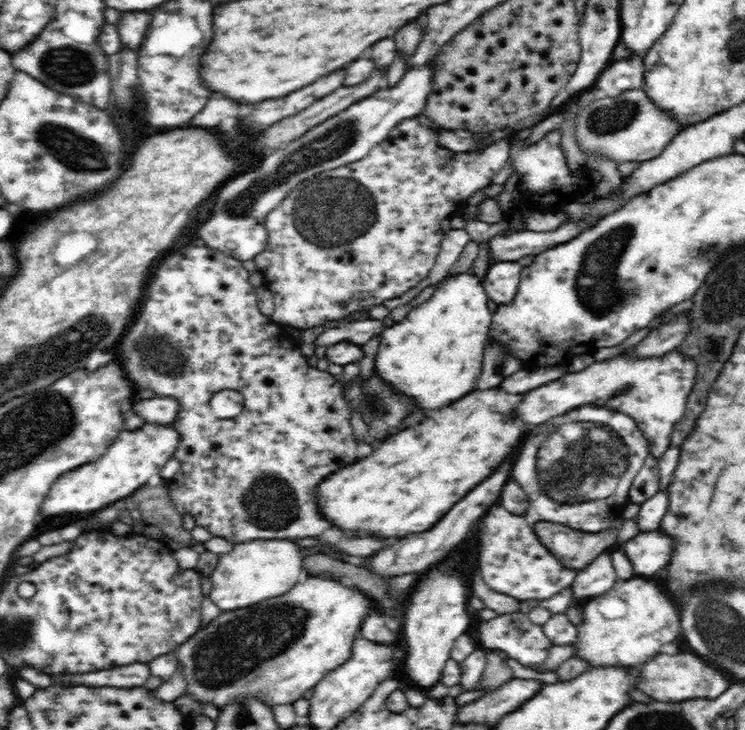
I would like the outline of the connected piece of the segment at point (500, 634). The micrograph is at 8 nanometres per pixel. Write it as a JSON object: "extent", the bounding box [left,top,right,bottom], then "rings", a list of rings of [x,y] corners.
{"extent":[479,612,553,672],"rings":[[[522,612],[498,615],[492,620],[482,621],[479,630],[479,646],[487,651],[499,652],[504,656],[514,658],[522,666],[532,668],[536,672],[542,672],[542,670],[536,668],[540,668],[546,662],[548,650],[553,647],[552,642],[545,636],[542,627],[534,624],[529,616],[522,614]]]}

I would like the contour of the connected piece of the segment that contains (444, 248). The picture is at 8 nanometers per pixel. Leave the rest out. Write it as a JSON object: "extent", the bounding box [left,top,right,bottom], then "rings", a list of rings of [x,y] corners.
{"extent":[382,230,470,311],"rings":[[[453,230],[446,232],[444,239],[441,242],[441,249],[436,258],[436,264],[432,268],[430,274],[420,280],[414,288],[410,288],[408,292],[405,292],[400,298],[392,298],[392,300],[384,300],[382,304],[388,311],[392,311],[394,308],[400,305],[408,304],[427,286],[440,283],[448,275],[448,270],[456,260],[458,256],[462,254],[464,246],[470,242],[470,236],[466,230]]]}

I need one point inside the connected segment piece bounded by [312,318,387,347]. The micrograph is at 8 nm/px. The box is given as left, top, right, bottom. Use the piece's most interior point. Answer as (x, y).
(359, 332)

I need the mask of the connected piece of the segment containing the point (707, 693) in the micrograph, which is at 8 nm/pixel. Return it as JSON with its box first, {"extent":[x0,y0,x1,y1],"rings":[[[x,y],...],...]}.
{"extent":[636,654,729,703],"rings":[[[658,654],[652,660],[648,660],[640,670],[640,682],[636,688],[640,688],[644,694],[654,701],[675,703],[682,702],[684,698],[715,699],[725,690],[728,690],[729,682],[725,680],[714,666],[708,662],[700,662],[700,658],[692,654]]]}

